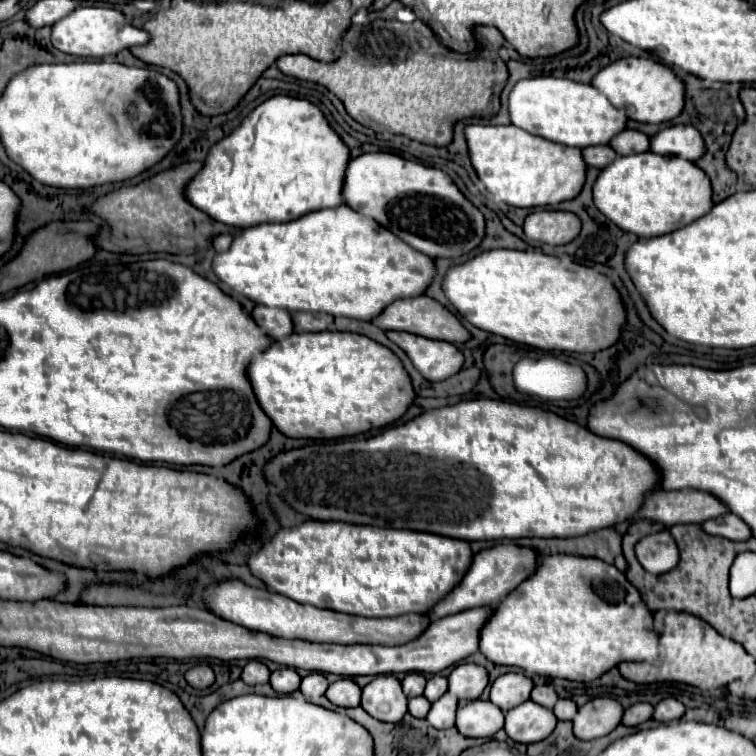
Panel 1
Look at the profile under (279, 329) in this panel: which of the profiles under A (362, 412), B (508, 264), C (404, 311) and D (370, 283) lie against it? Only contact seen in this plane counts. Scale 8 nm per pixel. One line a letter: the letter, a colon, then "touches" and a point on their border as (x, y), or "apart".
A: touches (284, 336)
B: apart
C: apart
D: touches (275, 306)

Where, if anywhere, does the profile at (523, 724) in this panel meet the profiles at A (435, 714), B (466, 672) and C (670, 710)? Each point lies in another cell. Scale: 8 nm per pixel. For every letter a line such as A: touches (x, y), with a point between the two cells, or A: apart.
A: apart
B: apart
C: apart

